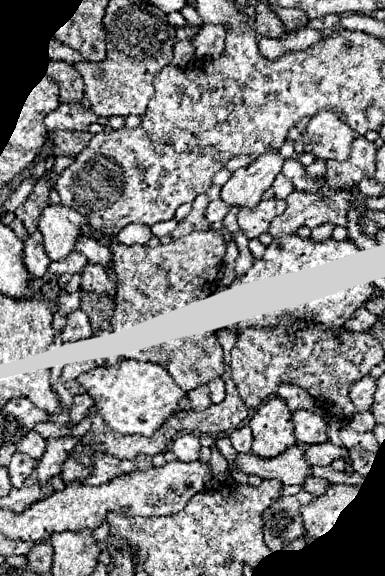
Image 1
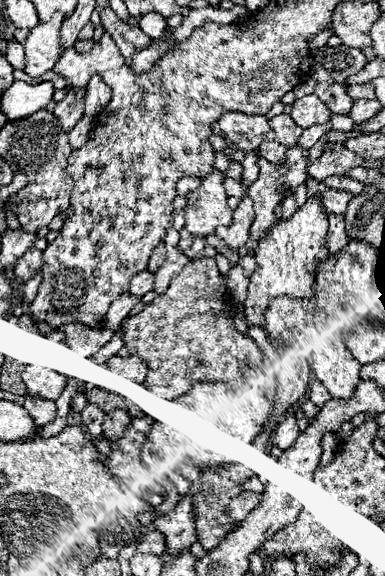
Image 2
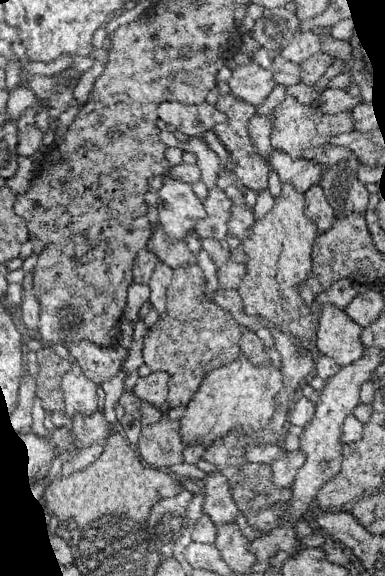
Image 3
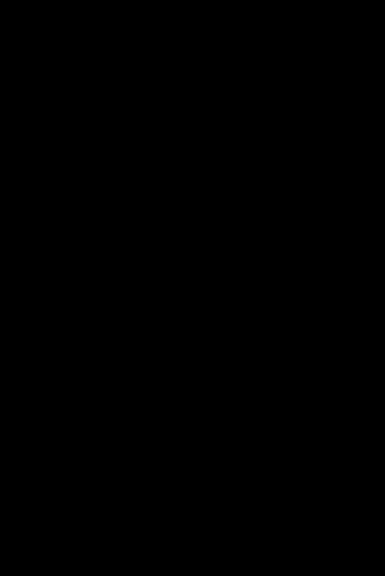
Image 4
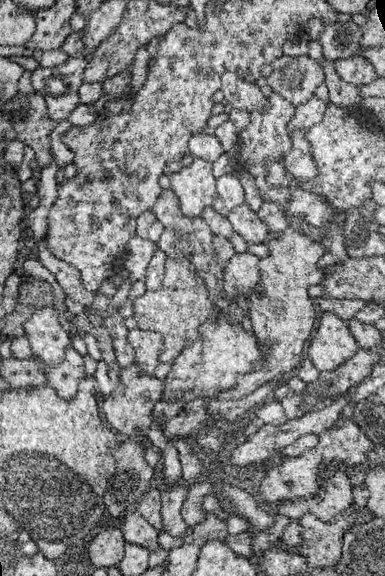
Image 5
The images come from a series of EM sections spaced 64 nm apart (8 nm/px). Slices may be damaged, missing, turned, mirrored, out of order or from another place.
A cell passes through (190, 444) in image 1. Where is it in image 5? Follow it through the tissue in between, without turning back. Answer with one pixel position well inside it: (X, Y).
(272, 413)

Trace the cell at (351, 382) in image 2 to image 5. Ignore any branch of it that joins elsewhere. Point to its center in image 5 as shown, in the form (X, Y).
(332, 344)

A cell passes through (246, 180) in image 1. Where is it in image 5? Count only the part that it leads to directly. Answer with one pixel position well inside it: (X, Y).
(196, 186)

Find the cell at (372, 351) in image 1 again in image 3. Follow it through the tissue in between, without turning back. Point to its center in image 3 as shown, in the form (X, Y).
(346, 250)

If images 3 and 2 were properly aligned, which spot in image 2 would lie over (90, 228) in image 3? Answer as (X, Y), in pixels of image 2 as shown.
(120, 209)

